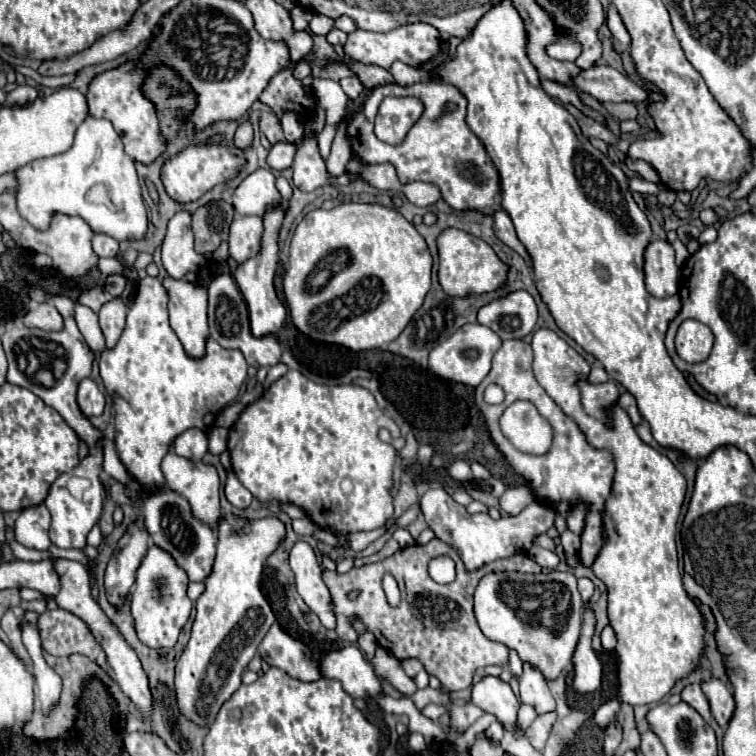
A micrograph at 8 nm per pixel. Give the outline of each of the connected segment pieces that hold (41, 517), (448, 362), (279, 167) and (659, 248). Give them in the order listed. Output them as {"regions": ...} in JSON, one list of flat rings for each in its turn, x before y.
{"regions":[[[43,503,27,507,15,521,15,537,21,545,29,549,47,551,51,547,49,525,51,525,51,515]],[[479,323,463,325,449,339,445,339,443,343,439,343,429,353,429,369,435,375,439,375,441,379,463,383,463,385,469,385,469,387,477,387,485,379,485,375,489,373,493,353,499,347,501,347,501,339,489,327,479,325]],[[303,139,297,141,297,143,287,143,287,141,277,141,271,151,269,151,269,157,267,157,267,163,271,169,275,171,285,171,293,165,293,159,295,159,295,153,297,149,301,147]],[[653,239,645,249,645,287,657,299,677,293,679,267,675,265,675,251,667,241]]]}

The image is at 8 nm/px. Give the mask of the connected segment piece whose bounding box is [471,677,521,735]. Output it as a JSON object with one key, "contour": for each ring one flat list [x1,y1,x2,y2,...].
{"contour":[[483,677,477,685,473,685,471,701,485,713,495,715,505,731,515,735,521,733,521,725,517,721,519,699,499,677]]}

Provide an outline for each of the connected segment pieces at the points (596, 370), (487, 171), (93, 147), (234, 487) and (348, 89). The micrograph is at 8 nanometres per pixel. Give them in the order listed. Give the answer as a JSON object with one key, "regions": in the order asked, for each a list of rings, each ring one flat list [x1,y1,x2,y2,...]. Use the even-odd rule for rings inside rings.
{"regions":[[[596,363,595,365,592,365,588,379,590,383,592,384,604,383,608,379,609,376,607,372,600,364]],[[431,81,431,83,413,83,407,87,401,87,397,83,373,87,363,103,363,109,355,113,347,123,347,137,351,143,351,151,357,159,361,159,367,165,391,163,397,169,401,183,425,181,437,185,443,201,455,211,469,209,481,215,493,215,495,211,501,209,501,203,497,201,497,197,501,195,501,177,479,137,467,127,465,109,467,109,465,97,451,85],[385,95,417,95,425,105,425,113,411,127,401,145,383,143,373,133,375,111,379,109,381,99],[447,103,453,103,455,109,445,111]],[[87,117,69,151,27,163,15,171,17,179,17,211,19,215,43,231,55,213,77,215,95,233,105,233,117,241,139,241,147,233,147,209,133,159,125,153,121,137,107,119]],[[233,471,227,473,227,483,225,483,225,497,227,501,237,507,237,509,247,509,251,505,253,495,239,483,237,475]],[[355,75,341,79,341,87,343,87,345,95,347,95,347,97,351,97,351,99,357,99,357,97,359,97,359,93,363,91,363,85,361,85,359,77,355,77]]]}

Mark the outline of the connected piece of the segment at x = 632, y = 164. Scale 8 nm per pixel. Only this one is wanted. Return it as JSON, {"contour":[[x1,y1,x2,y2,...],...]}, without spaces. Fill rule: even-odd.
{"contour":[[627,159,625,163,627,163,627,167,629,167,631,171,635,171,635,173,637,173,639,177,643,177,645,181,659,183,659,175,657,175,657,171,655,171,649,163,645,163,645,161,633,161,633,159]]}

